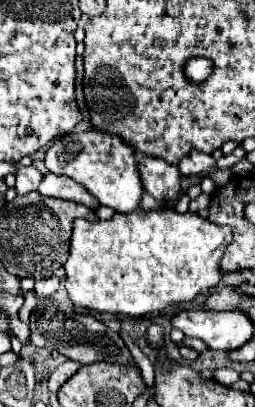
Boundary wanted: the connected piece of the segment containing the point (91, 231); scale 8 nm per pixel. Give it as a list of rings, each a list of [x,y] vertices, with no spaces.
[[[136,209],[134,213],[114,213],[110,221],[90,223],[86,219],[76,219],[70,239],[70,255],[64,263],[66,291],[74,305],[94,311],[124,313],[132,317],[162,311],[170,303],[192,301],[198,293],[218,285],[222,277],[220,259],[228,241],[232,241],[230,227],[214,225],[192,211],[178,213],[174,209]]]

